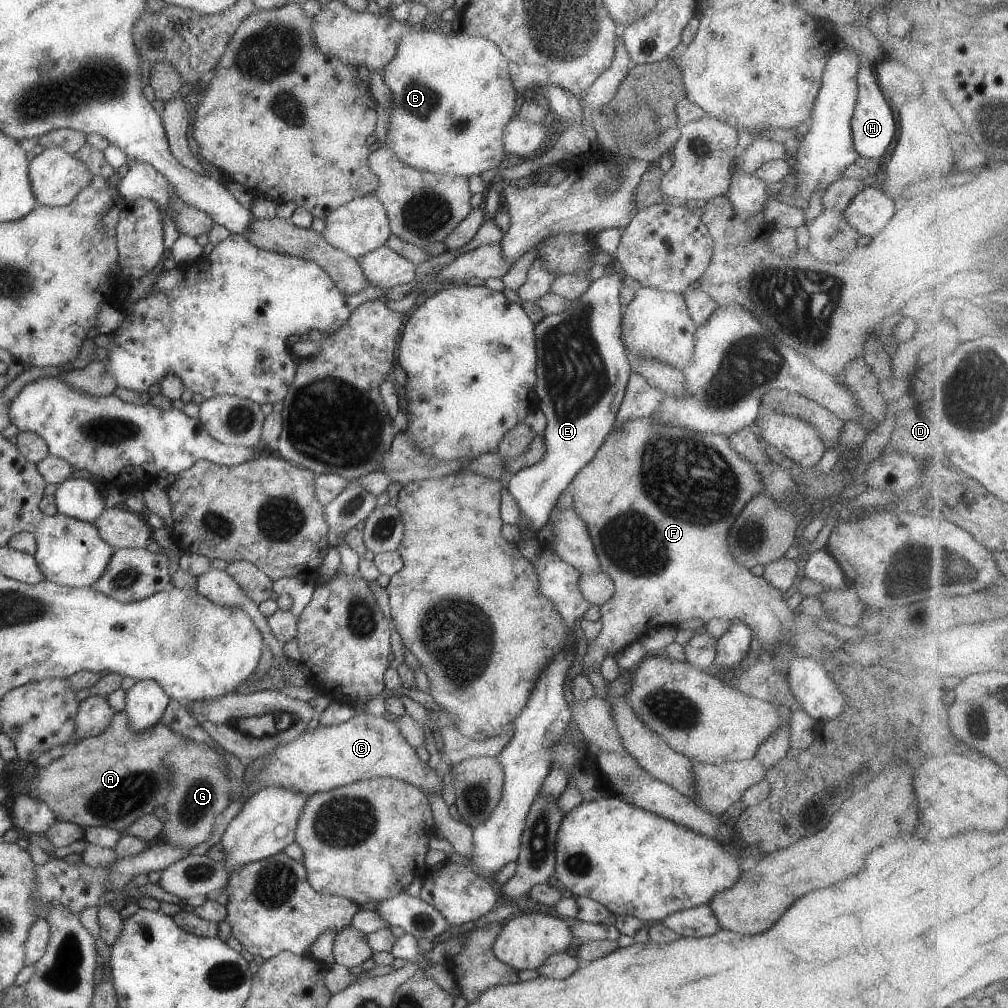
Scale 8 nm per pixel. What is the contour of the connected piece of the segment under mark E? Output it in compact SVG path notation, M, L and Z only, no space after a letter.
M614 263L599 278L592 279L589 286L562 311L545 315L534 325L536 350L536 388L534 406L545 415L546 425L542 435L546 452L535 464L523 467L506 478L505 486L515 499L527 525L536 532L548 522L551 509L556 506L559 493L575 476L575 473L593 458L595 451L612 430L616 412L624 397L624 390L633 367L620 336L621 309L618 299L622 287L621 272Z

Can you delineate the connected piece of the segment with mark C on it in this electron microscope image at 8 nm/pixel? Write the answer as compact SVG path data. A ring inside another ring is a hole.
M355 714L347 722L341 722L336 726L317 726L313 730L304 731L293 741L274 748L266 754L269 760L266 767L254 776L247 787L252 793L264 787L290 787L294 791L305 795L307 798L314 793L326 792L342 785L351 785L356 781L365 781L374 777L389 777L399 779L415 787L417 790L427 793L439 793L442 788L442 770L431 770L426 762L418 759L416 750L402 738L400 731L394 722L385 720L384 716L371 714Z

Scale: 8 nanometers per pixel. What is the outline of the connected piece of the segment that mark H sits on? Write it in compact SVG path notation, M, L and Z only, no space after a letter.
M864 60L858 70L856 76L856 101L853 109L853 114L850 118L850 127L852 130L852 139L854 149L857 151L858 156L865 158L873 158L877 161L881 158L887 150L887 146L893 140L895 134L895 122L891 116L891 110L887 102L883 99L879 87L875 82L872 63Z

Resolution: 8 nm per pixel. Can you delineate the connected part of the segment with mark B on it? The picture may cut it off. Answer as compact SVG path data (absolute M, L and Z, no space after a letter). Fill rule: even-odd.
M434 22L414 26L410 28L407 34L404 34L400 38L393 58L382 68L381 76L388 91L391 93L391 104L387 109L384 109L387 115L387 124L389 124L384 144L396 154L396 157L401 162L420 171L439 173L449 177L464 176L468 178L469 176L473 176L473 174L478 175L483 170L497 167L502 161L504 157L502 141L503 127L515 116L515 110L517 109L520 98L515 90L513 90L506 58L491 41L485 40L483 37L467 36L459 30L451 31L448 27L438 25Z

